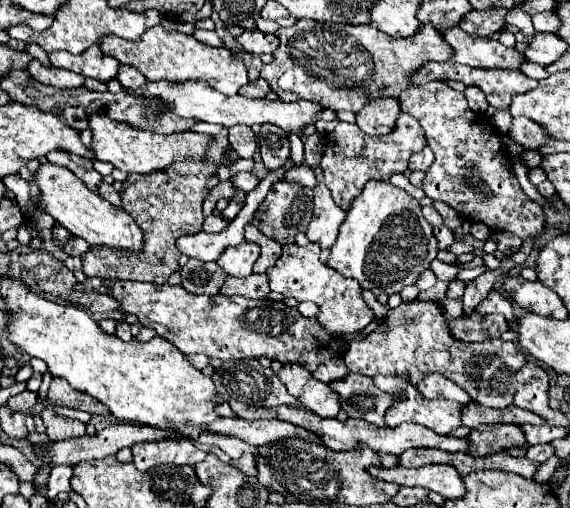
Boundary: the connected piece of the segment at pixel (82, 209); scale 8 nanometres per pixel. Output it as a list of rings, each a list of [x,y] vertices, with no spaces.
[[[44,163],[36,173],[36,183],[42,189],[42,199],[40,199],[42,209],[48,215],[52,215],[58,225],[66,227],[74,237],[82,237],[90,247],[106,245],[106,247],[126,249],[132,253],[142,251],[144,233],[136,225],[136,221],[124,209],[116,209],[104,197],[90,191],[82,181],[78,181],[78,177],[72,171],[52,163]]]

